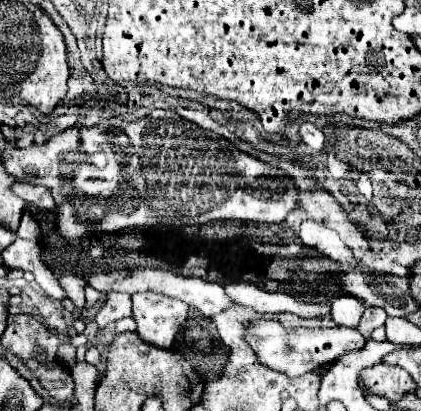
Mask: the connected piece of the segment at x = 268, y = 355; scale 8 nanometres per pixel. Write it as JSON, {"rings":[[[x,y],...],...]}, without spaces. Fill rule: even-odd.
{"rings":[[[271,317],[251,319],[251,323],[245,331],[245,339],[265,367],[271,367],[273,371],[285,373],[287,377],[299,377],[299,375],[305,375],[305,373],[311,373],[311,371],[319,371],[323,367],[327,369],[341,355],[351,353],[355,349],[361,349],[367,341],[357,329],[349,329],[349,327],[285,329],[279,321],[271,319]]]}

